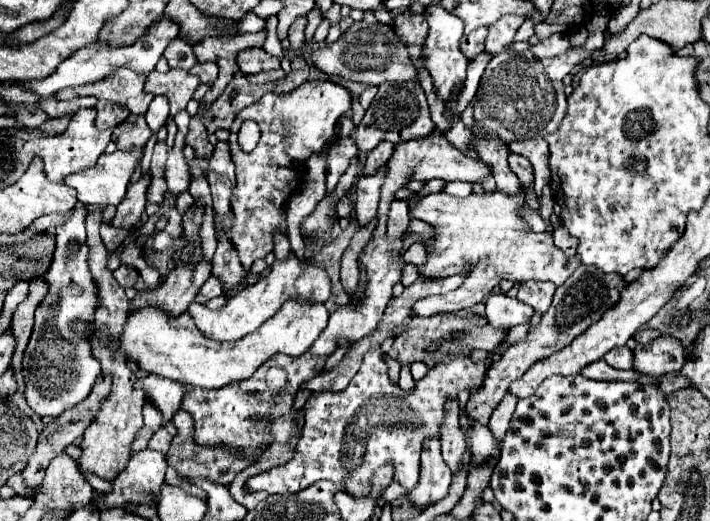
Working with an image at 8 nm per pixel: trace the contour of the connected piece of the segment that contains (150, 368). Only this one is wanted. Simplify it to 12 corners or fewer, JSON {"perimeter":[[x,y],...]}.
{"perimeter":[[287,300],[237,342],[187,312],[129,312],[125,332],[75,320],[89,342],[199,388],[249,378],[277,352],[307,352],[325,304]]}

